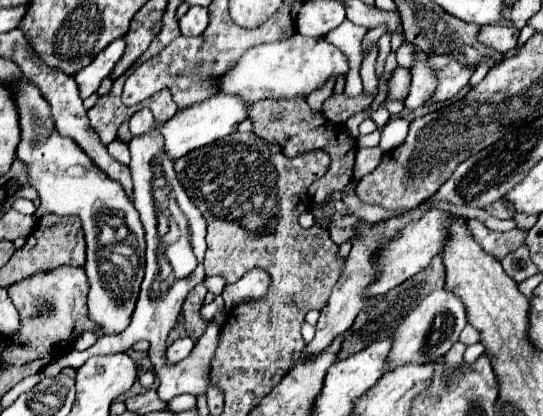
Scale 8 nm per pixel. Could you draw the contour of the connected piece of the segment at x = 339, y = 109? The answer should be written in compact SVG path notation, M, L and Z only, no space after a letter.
M345 94L341 96L331 96L325 100L323 104L323 116L327 120L331 120L333 124L345 124L347 118L351 118L353 114L369 108L369 104L373 102L371 96L357 96L357 98L349 98Z

